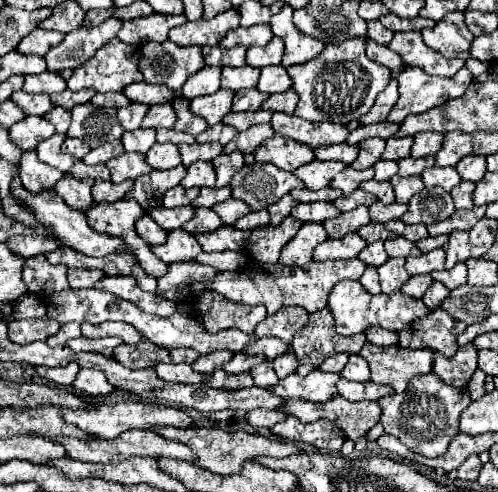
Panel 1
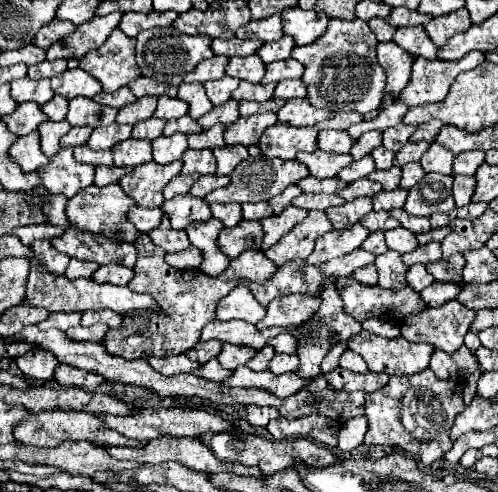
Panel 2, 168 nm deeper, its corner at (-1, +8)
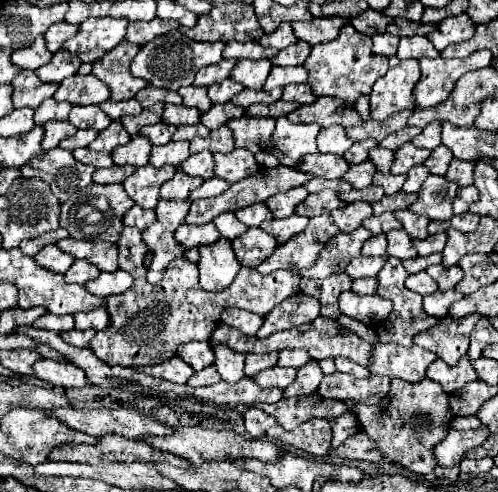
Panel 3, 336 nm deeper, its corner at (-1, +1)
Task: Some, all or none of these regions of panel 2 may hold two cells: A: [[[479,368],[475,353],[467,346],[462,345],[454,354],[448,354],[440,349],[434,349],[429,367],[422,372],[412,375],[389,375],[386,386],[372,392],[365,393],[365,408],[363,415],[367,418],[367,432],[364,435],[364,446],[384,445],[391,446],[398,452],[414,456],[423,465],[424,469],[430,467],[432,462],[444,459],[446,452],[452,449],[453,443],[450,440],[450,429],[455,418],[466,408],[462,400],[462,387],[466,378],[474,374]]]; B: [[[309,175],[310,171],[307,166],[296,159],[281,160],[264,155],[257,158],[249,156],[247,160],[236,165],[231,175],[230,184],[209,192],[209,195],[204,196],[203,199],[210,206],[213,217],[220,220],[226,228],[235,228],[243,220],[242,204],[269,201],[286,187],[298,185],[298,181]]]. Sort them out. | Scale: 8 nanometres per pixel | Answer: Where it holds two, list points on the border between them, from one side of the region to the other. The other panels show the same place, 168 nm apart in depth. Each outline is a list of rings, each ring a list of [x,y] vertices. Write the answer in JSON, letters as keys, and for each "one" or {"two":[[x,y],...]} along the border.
{"A":{"two":[[429,366],[440,379],[452,379],[463,383]]},"B":{"two":[[208,204],[213,202],[236,202],[240,205]]}}

